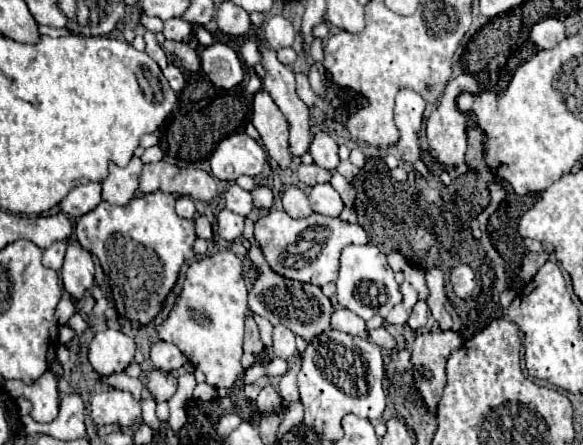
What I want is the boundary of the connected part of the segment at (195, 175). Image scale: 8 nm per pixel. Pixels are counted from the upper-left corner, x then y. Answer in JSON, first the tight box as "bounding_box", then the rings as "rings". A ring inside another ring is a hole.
{"bounding_box":[139,161,217,203],"rings":[[[157,161],[143,165],[141,183],[139,183],[139,193],[153,193],[153,191],[187,195],[207,203],[215,197],[217,183],[203,169],[193,166],[181,168],[167,161]]]}

